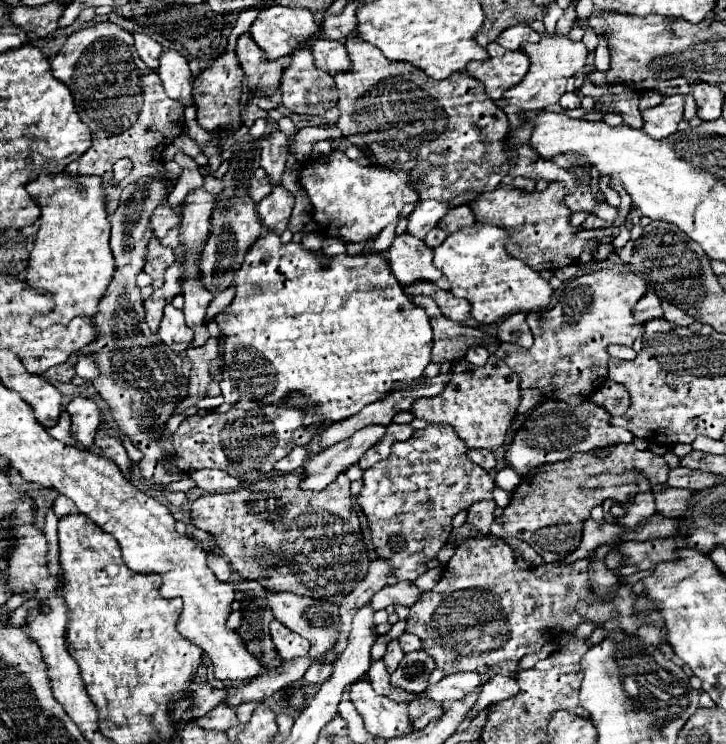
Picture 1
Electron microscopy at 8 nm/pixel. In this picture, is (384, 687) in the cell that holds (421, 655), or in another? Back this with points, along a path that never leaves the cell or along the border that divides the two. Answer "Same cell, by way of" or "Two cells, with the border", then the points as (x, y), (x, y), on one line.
Two cells, with the border (390, 675), (390, 681), (393, 686), (405, 689), (406, 691), (421, 696)

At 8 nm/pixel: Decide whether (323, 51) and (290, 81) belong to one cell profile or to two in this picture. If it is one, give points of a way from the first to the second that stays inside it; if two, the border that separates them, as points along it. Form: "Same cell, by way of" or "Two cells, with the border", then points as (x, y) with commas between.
Two cells, with the border (309, 46), (314, 56), (315, 66), (317, 68), (320, 68), (322, 71), (328, 72), (328, 75), (334, 77)

